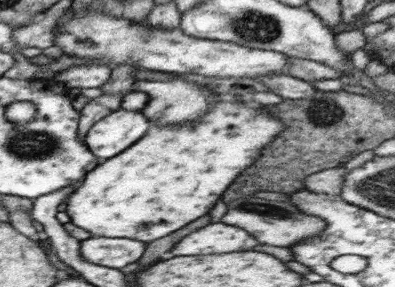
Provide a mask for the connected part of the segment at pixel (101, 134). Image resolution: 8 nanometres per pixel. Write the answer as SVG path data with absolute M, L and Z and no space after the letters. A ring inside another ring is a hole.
M119 108L90 126L86 146L99 158L113 158L141 140L149 128L147 117L138 111Z

